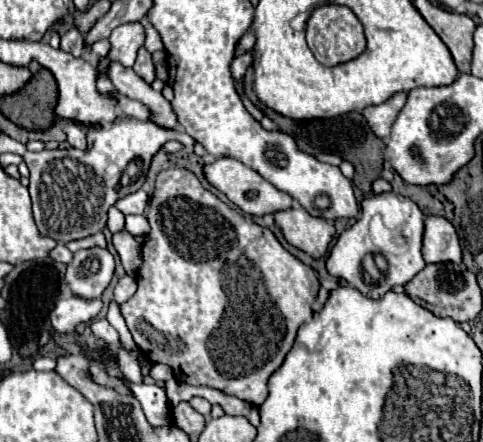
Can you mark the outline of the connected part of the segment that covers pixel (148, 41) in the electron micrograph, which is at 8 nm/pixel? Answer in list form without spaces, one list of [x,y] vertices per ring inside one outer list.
[[[147,17],[140,21],[146,31],[144,47],[152,54],[156,51],[164,51],[164,45],[158,32],[154,32],[154,28],[149,24]]]

